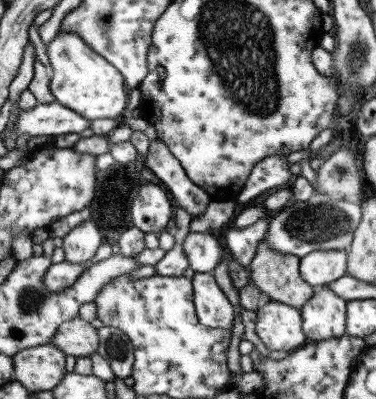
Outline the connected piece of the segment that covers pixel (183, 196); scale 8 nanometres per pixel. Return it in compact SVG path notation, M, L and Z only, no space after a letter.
M159 136L150 141L146 166L168 188L175 198L175 203L188 211L194 220L201 216L213 201L208 192L190 179L180 160Z

